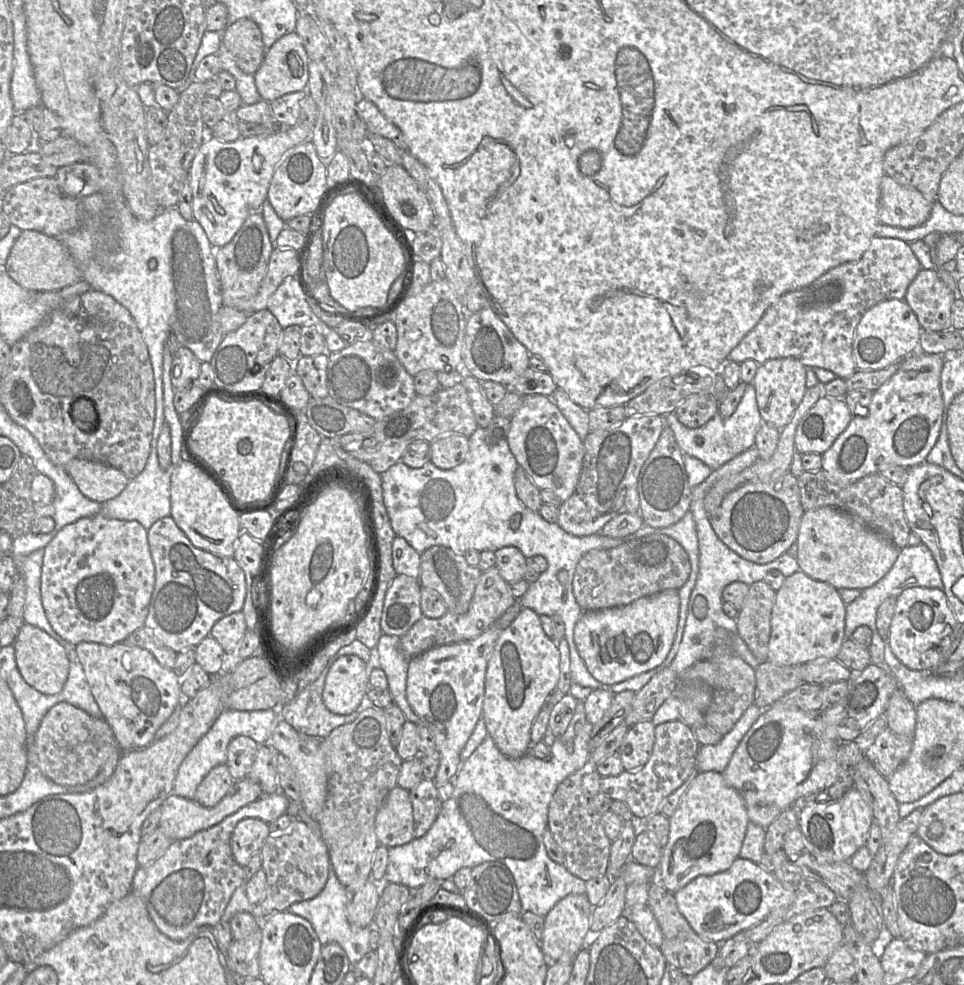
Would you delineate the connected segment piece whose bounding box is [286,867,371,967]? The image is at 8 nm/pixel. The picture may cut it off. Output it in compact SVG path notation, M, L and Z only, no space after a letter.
M330 867L327 882L322 891L312 899L292 904L286 911L307 919L314 928L322 945L336 942L346 952L351 966L357 964L370 949L370 927L352 926L346 915L347 889L339 881L334 869Z

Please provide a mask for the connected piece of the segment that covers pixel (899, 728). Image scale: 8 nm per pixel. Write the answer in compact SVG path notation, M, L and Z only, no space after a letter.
M900 688L890 697L884 716L892 732L913 738L917 722L916 706Z

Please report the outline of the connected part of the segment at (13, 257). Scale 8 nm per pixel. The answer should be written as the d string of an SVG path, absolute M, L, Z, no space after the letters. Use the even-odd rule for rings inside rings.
M23 230L6 261L6 271L19 286L37 292L63 289L83 279L79 265L57 238L34 230Z

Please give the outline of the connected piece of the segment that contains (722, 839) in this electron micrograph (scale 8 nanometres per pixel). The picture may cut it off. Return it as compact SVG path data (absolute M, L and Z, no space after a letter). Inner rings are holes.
M714 771L697 773L669 821L668 842L651 883L660 883L673 894L698 876L728 870L739 858L750 823L741 795L725 782L722 773Z

